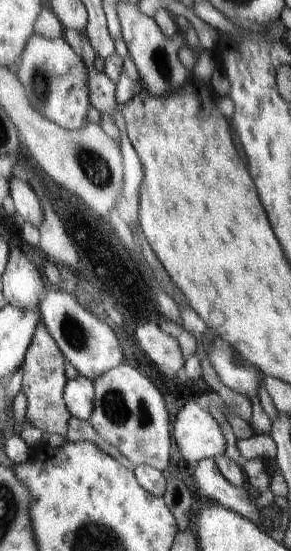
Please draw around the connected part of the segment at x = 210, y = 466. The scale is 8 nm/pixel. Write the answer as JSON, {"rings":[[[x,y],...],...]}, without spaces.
{"rings":[[[202,459],[195,467],[196,487],[204,497],[214,499],[220,505],[249,519],[251,522],[262,523],[260,511],[248,491],[230,485],[220,471],[214,459]]]}

